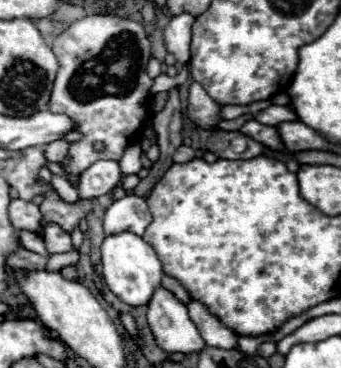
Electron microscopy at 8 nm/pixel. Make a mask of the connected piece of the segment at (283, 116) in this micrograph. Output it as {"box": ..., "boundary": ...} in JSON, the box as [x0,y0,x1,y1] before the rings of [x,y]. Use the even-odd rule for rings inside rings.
{"box":[254,106,296,126],"boundary":[[[268,106],[266,110],[260,110],[254,120],[258,120],[260,124],[268,124],[268,126],[278,126],[282,122],[290,122],[296,120],[296,114],[292,110],[288,110],[286,106]]]}

